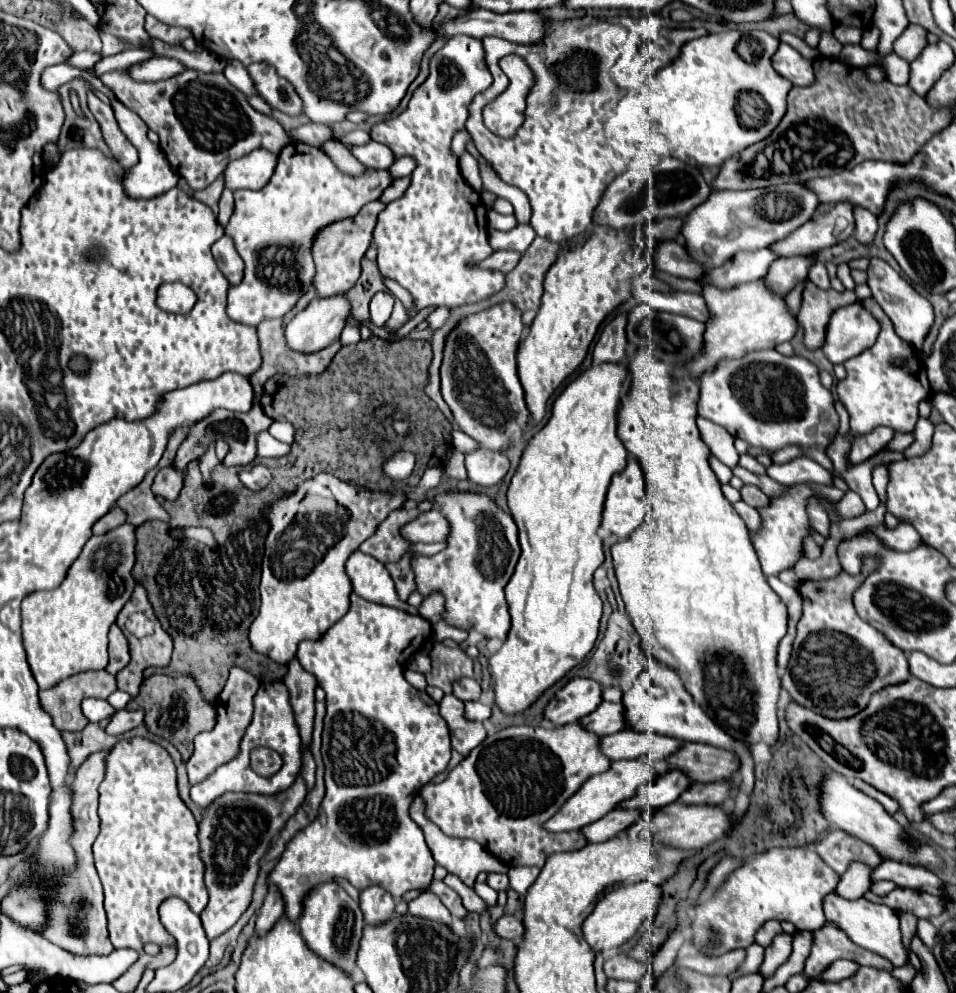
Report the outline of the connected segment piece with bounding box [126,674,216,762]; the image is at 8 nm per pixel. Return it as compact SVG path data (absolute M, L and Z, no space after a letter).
M154 674L144 678L140 692L136 698L132 698L126 706L128 710L138 710L142 708L146 712L144 724L148 726L150 732L164 736L166 740L170 740L182 754L184 762L192 756L192 748L194 748L194 736L210 730L216 724L216 706L208 700L204 700L200 688L196 686L196 682L192 680L192 676L164 676L164 674Z

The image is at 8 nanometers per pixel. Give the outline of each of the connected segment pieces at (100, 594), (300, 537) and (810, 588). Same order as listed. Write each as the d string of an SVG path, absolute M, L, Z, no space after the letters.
M124 522L112 532L92 536L58 588L32 592L22 600L24 648L40 690L52 688L78 672L106 668L108 630L136 586L132 576L136 562L134 530L136 526Z
M320 474L314 480L306 482L298 488L292 496L278 500L266 510L270 532L266 538L266 552L262 560L262 582L260 582L260 596L262 606L260 614L250 626L250 642L256 652L272 656L274 662L288 664L292 656L296 656L298 644L302 640L316 640L320 638L336 620L348 612L352 584L346 574L346 560L348 556L358 550L358 546L370 538L380 522L396 508L402 508L406 502L406 494L396 492L364 492L348 482L338 480L336 476Z
M842 572L832 580L802 582L798 588L804 598L804 614L798 622L798 634L782 686L794 702L830 720L856 716L874 692L900 684L910 676L906 654L888 644L882 632L876 632L876 628L856 614L852 594L860 582L862 576Z

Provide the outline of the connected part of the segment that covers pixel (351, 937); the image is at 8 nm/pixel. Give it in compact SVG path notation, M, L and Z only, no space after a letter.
M338 884L316 886L304 900L304 912L302 918L298 920L298 928L302 940L306 940L306 946L316 956L334 964L336 968L340 968L350 976L356 974L356 952L360 946L364 920L358 904L346 894L346 890L342 890L342 886Z

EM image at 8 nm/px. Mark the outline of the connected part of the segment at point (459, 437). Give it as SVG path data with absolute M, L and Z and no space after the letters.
M460 430L452 432L452 444L462 454L470 454L470 452L474 452L478 448L478 444L470 436L466 436L464 432L460 432Z

